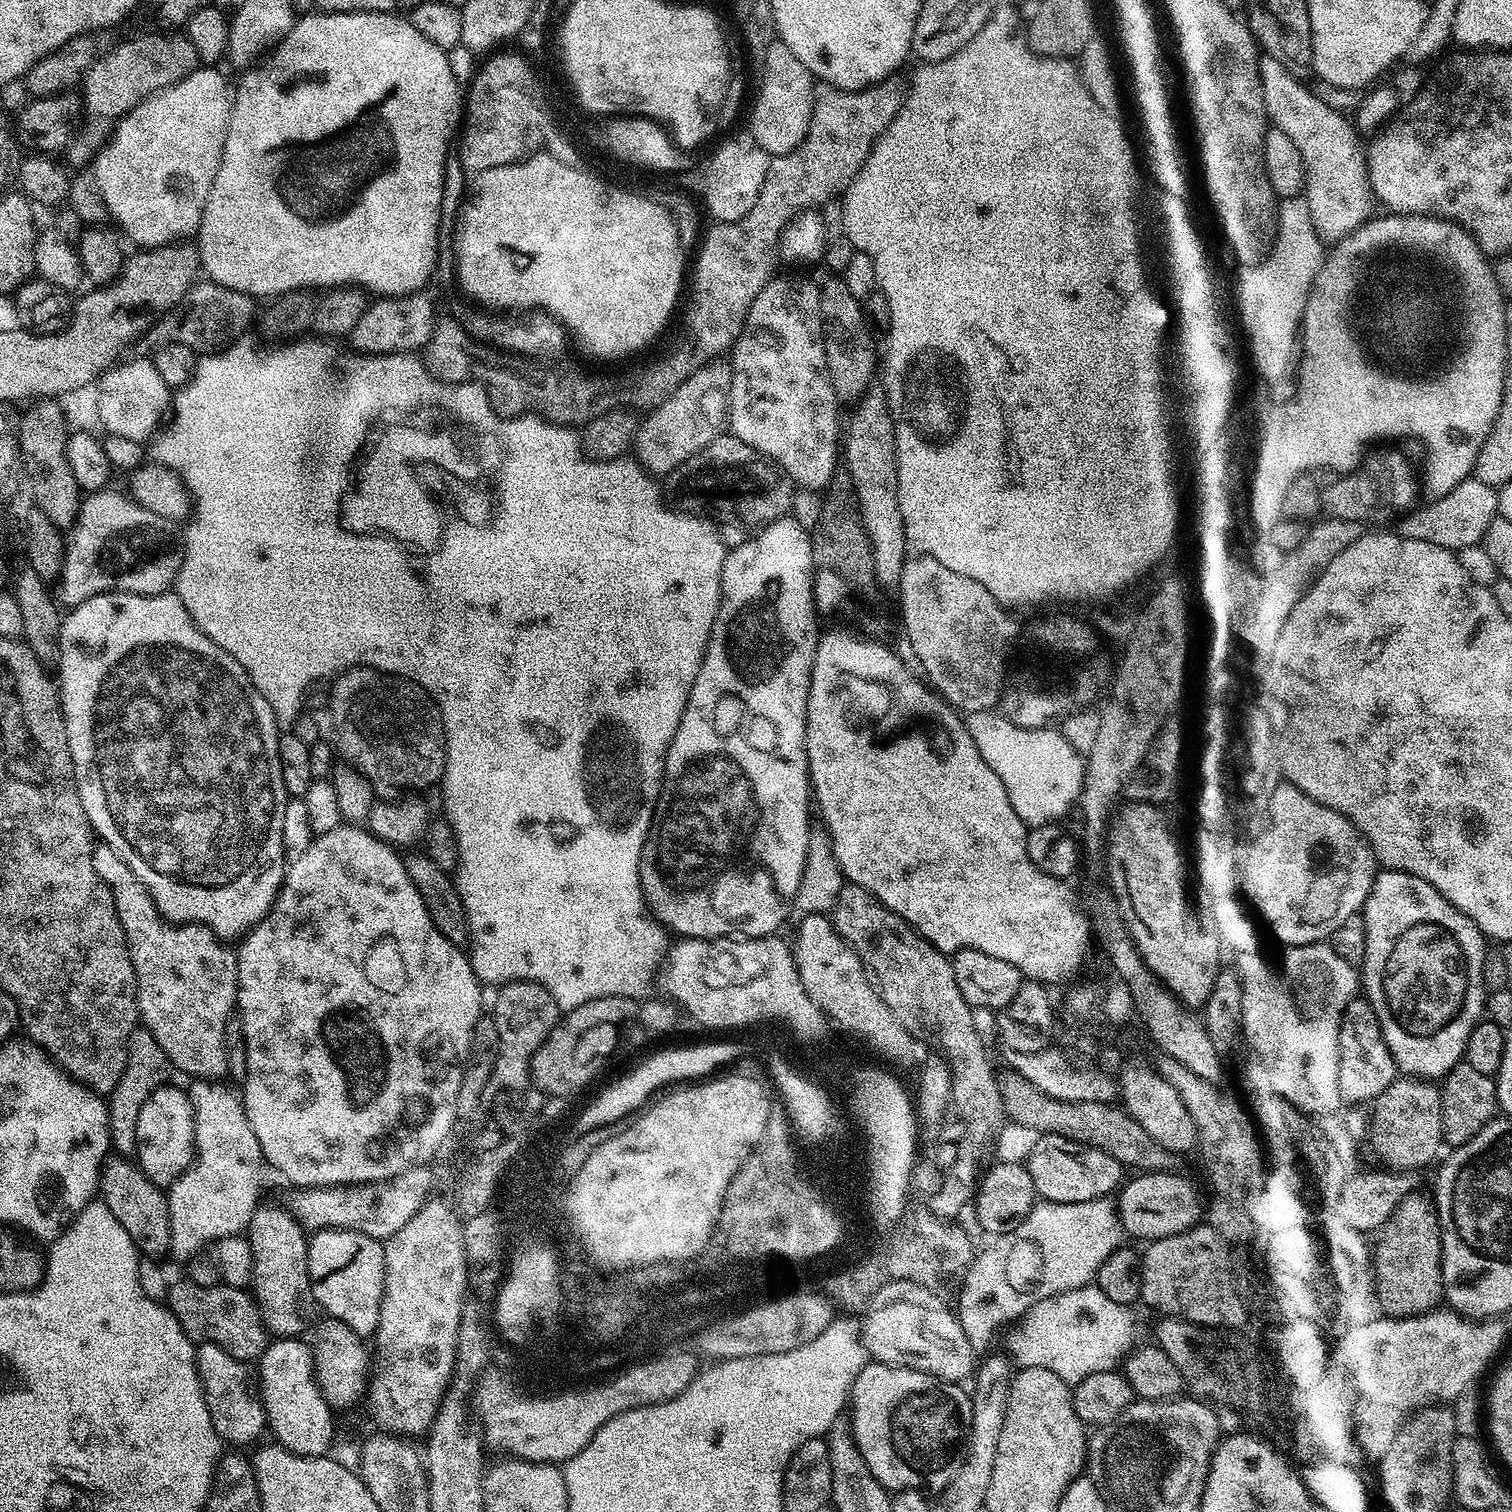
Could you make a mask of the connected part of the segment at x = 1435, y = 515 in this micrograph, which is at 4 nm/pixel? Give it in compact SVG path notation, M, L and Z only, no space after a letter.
M1475 478L1464 480L1458 486L1454 486L1450 494L1437 496L1427 502L1429 504L1421 503L1405 515L1409 516L1401 522L1400 528L1398 527L1399 535L1422 542L1434 542L1434 546L1461 550L1464 547L1479 545L1487 534L1488 527L1498 516L1497 489Z

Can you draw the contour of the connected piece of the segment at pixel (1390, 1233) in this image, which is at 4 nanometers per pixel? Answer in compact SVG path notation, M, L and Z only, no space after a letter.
M1423 1191L1409 1193L1402 1198L1399 1206L1394 1210L1392 1216L1382 1227L1380 1249L1374 1258L1375 1267L1378 1270L1378 1280L1384 1283L1384 1288L1388 1291L1388 1312L1392 1318L1401 1316L1423 1316L1431 1313L1432 1308L1439 1300L1443 1301L1446 1296L1446 1280L1444 1284L1444 1244L1440 1241L1440 1216L1436 1213L1436 1208L1432 1205L1432 1200L1428 1196L1423 1196Z

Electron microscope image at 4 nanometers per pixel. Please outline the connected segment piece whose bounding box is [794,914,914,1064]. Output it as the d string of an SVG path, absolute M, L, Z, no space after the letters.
M808 914L803 917L794 940L796 969L803 973L808 992L824 1008L836 1016L838 1026L845 1033L853 1032L865 1040L880 1056L892 1064L904 1064L912 1056L914 1038L894 1018L890 1006L880 997L874 987L866 965L856 951L839 936L836 926L824 914Z

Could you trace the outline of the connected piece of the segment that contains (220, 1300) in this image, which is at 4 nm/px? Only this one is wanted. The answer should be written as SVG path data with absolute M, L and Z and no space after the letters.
M181 1278L180 1281L169 1283L166 1307L174 1314L174 1318L182 1326L188 1339L197 1345L213 1344L226 1350L235 1360L255 1361L270 1343L270 1333L260 1319L255 1299L243 1288L232 1288L229 1284L219 1283L214 1286L198 1286L193 1280Z

